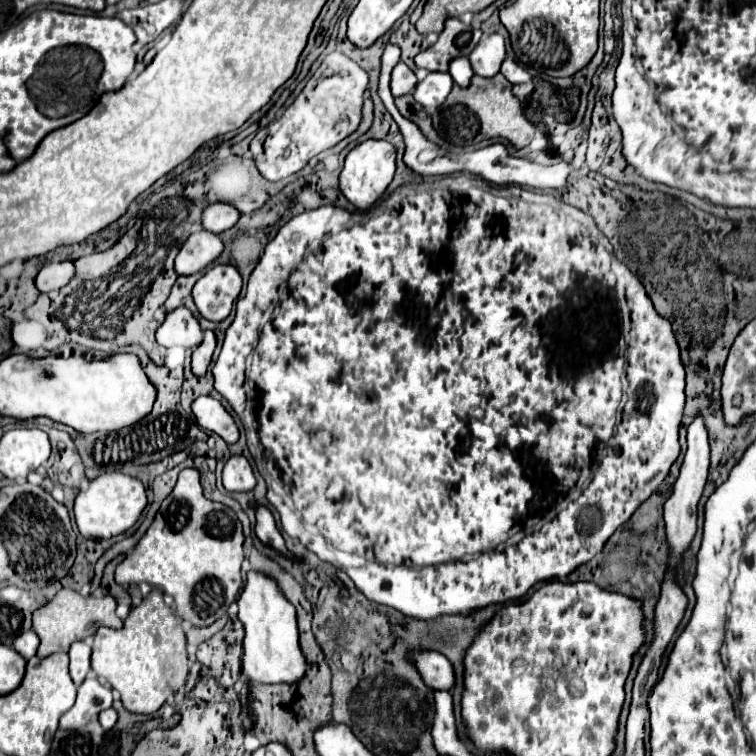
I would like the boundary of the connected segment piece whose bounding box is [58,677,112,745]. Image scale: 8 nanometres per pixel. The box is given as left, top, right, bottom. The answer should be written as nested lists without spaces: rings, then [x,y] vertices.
[[[86,677],[78,687],[78,697],[72,709],[68,709],[59,720],[59,729],[67,731],[88,731],[94,743],[101,745],[106,732],[98,723],[98,715],[112,707],[112,693],[100,681]]]

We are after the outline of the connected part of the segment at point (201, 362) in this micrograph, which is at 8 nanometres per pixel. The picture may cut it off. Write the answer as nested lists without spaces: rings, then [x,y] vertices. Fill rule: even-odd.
[[[204,331],[204,341],[194,349],[192,353],[192,373],[196,377],[202,377],[210,365],[212,353],[216,347],[216,337],[212,331]]]

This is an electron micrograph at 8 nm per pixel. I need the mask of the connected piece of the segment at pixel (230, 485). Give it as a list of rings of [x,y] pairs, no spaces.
[[[234,455],[228,459],[222,471],[222,481],[226,491],[230,493],[242,493],[242,491],[252,491],[256,487],[256,477],[254,471],[248,463],[246,457]]]

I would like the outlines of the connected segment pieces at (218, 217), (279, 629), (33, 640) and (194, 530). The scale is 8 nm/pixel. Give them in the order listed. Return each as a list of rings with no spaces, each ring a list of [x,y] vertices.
[[[214,203],[208,205],[202,213],[202,229],[220,235],[224,231],[228,231],[236,221],[240,219],[240,213],[236,209],[232,209],[232,205],[224,205],[224,203]]]
[[[256,571],[248,573],[248,583],[238,595],[238,617],[244,625],[244,655],[242,655],[242,675],[246,681],[256,683],[292,683],[304,675],[306,661],[298,645],[296,611],[284,599],[278,585]]]
[[[26,631],[22,633],[20,637],[16,637],[14,641],[14,649],[24,657],[24,659],[30,659],[36,655],[36,649],[38,649],[38,635],[34,631]]]
[[[194,467],[182,469],[174,491],[162,501],[158,515],[154,517],[146,535],[138,541],[134,553],[128,555],[116,567],[114,579],[120,585],[146,581],[152,587],[162,589],[166,595],[170,595],[174,599],[178,617],[182,617],[184,621],[190,621],[196,627],[208,627],[228,611],[228,605],[236,599],[236,595],[240,591],[240,583],[242,583],[240,565],[244,561],[242,543],[244,543],[244,535],[242,535],[242,525],[240,525],[236,513],[222,503],[208,501],[202,495],[198,469],[194,469]]]

